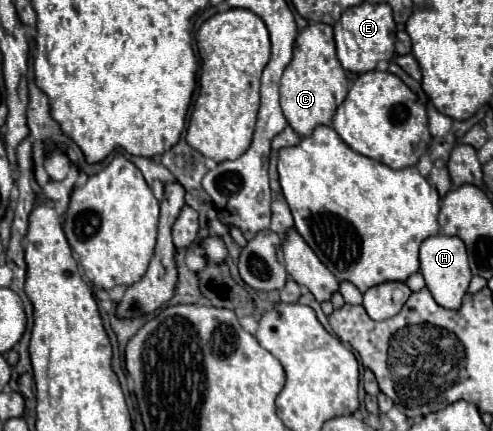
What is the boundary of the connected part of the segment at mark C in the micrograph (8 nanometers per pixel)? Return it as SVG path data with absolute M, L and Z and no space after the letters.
M316 22L300 30L294 42L294 58L286 66L280 80L280 104L288 124L296 130L296 134L304 138L312 134L312 130L320 124L330 126L336 108L340 106L340 102L344 102L348 94L348 84L350 82L346 78L346 72L336 58L332 26Z

